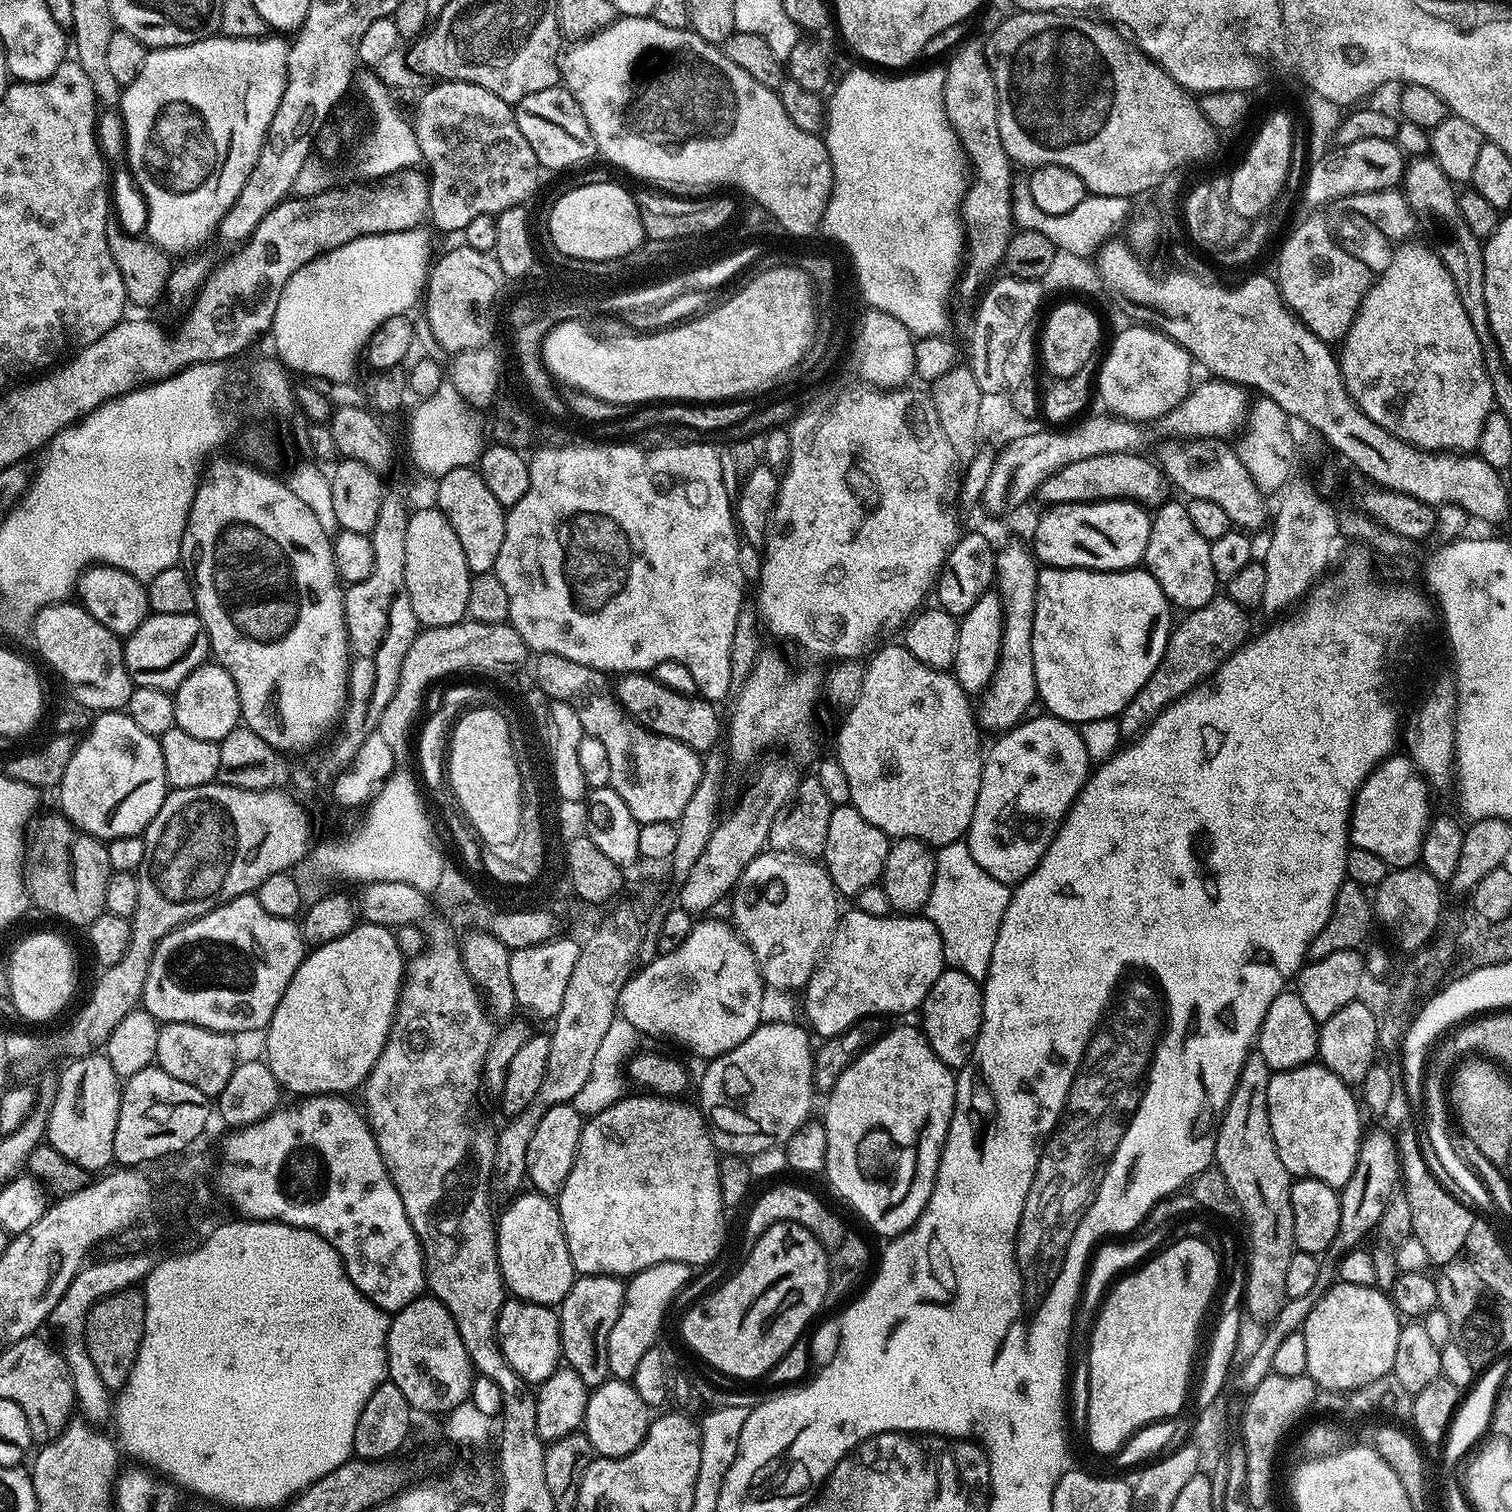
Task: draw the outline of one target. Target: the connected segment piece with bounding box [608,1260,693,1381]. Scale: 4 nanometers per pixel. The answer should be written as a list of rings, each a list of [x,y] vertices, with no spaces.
[[[667,1260],[636,1273],[627,1281],[624,1305],[608,1339],[612,1344],[608,1370],[615,1379],[631,1381],[634,1370],[638,1370],[638,1362],[642,1362],[642,1354],[649,1352],[657,1343],[656,1335],[660,1332],[660,1323],[663,1322],[676,1291],[691,1278],[692,1272],[693,1269],[687,1264]]]

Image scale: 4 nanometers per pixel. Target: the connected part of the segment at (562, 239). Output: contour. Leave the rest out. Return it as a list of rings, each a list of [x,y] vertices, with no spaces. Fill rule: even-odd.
[[[580,184],[562,193],[548,212],[551,247],[564,248],[563,254],[576,256],[628,258],[646,240],[640,209],[641,205],[620,184]]]

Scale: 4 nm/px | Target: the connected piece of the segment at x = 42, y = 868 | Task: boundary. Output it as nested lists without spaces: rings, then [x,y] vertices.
[[[63,813],[39,815],[25,845],[25,885],[31,903],[74,926],[87,928],[106,910],[106,882],[111,876],[107,845],[81,831]]]

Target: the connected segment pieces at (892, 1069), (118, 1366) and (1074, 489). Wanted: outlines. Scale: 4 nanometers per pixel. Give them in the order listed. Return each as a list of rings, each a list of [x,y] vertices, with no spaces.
[[[919,1027],[916,1028],[896,1028],[885,1031],[884,1035],[874,1044],[869,1044],[856,1060],[838,1078],[838,1082],[827,1093],[828,1109],[824,1112],[822,1123],[826,1132],[826,1158],[825,1169],[828,1180],[832,1183],[832,1188],[877,1232],[880,1236],[895,1238],[902,1235],[908,1228],[916,1225],[916,1220],[922,1213],[926,1202],[932,1193],[932,1187],[936,1181],[936,1171],[940,1165],[940,1155],[944,1149],[944,1140],[948,1136],[948,1127],[952,1121],[952,1111],[956,1108],[956,1076],[953,1069],[945,1066],[934,1054],[927,1036]]]
[[[127,1290],[106,1296],[93,1304],[84,1318],[84,1345],[98,1370],[98,1378],[109,1390],[123,1389],[130,1378],[130,1370],[144,1333],[144,1293],[140,1290]]]
[[[1119,452],[1118,454],[1102,454],[1094,458],[1082,458],[1082,462],[1068,464],[1062,470],[1053,472],[1038,489],[1038,496],[1045,500],[1045,505],[1054,504],[1095,504],[1102,500],[1135,500],[1141,505],[1151,505],[1151,500],[1161,499],[1160,491],[1166,488],[1166,477],[1159,463],[1151,464],[1141,454]]]

